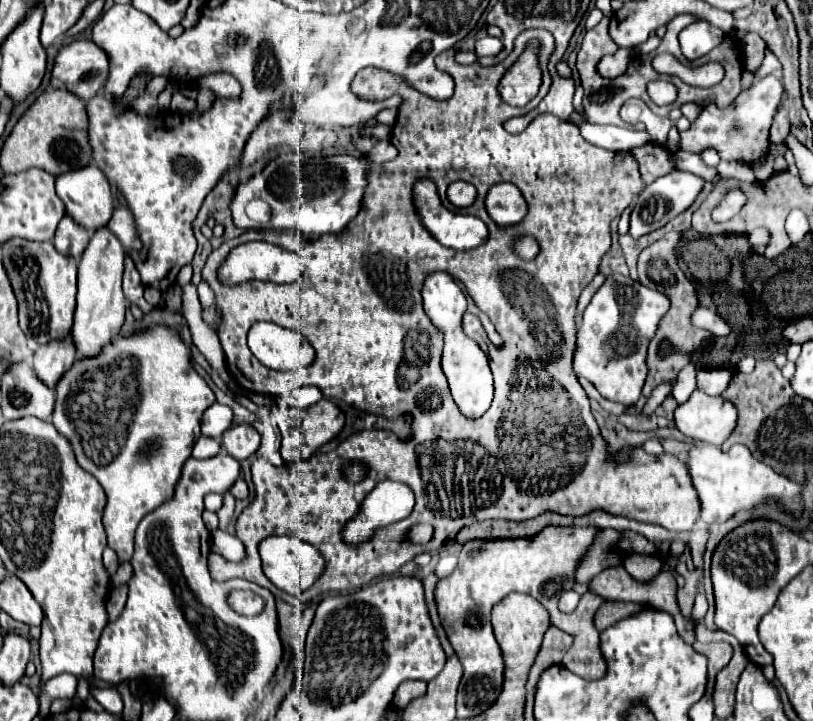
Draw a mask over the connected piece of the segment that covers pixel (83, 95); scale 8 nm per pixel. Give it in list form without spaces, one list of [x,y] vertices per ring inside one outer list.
[[[75,40],[59,50],[51,72],[51,86],[77,94],[83,102],[91,100],[107,82],[109,60],[93,40]]]

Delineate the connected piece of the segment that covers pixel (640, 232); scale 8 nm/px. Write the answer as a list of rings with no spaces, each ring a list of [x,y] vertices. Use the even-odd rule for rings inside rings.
[[[683,170],[669,172],[669,174],[661,176],[659,180],[655,180],[653,184],[645,186],[645,190],[637,196],[635,208],[631,212],[631,230],[629,230],[629,234],[633,238],[641,238],[641,236],[645,236],[653,230],[663,228],[671,218],[679,216],[681,212],[685,212],[695,202],[695,198],[703,190],[703,186],[705,186],[703,178],[699,178],[691,172],[683,172]]]

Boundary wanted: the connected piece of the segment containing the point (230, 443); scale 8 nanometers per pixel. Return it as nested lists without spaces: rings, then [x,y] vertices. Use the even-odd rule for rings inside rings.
[[[239,424],[223,434],[223,448],[237,460],[245,460],[259,448],[259,434],[249,424]]]

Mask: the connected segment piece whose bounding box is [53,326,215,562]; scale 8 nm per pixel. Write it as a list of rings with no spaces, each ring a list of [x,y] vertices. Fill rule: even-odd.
[[[155,326],[149,332],[115,338],[103,348],[101,356],[79,360],[57,384],[57,402],[53,412],[53,426],[71,442],[81,468],[91,472],[107,494],[103,524],[109,546],[123,560],[133,556],[133,538],[137,524],[145,514],[161,506],[173,496],[173,482],[179,480],[185,460],[191,456],[193,444],[199,438],[201,414],[215,402],[215,394],[207,382],[191,368],[191,354],[179,334],[167,326]],[[123,364],[131,366],[137,378],[137,404],[127,426],[125,440],[119,452],[105,458],[107,444],[87,444],[77,430],[77,398],[83,394],[85,382],[91,382],[97,372],[111,372]]]

